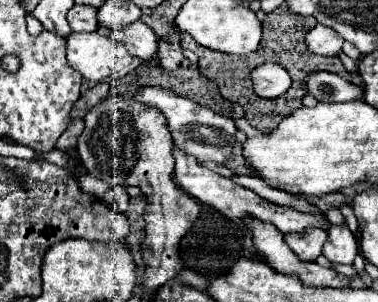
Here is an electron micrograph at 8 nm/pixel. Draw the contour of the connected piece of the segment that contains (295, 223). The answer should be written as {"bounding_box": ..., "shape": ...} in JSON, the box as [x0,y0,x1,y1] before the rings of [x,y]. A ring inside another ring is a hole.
{"bounding_box":[173,145,329,233],"shape":[[[173,145],[173,157],[175,157],[175,183],[179,187],[183,187],[189,195],[193,195],[197,201],[201,203],[207,203],[211,207],[215,207],[217,211],[221,211],[223,215],[227,215],[229,219],[237,219],[237,217],[243,217],[243,215],[251,215],[251,217],[257,217],[265,223],[271,223],[275,225],[281,233],[289,233],[289,231],[303,231],[303,229],[309,229],[309,227],[323,227],[327,229],[329,223],[325,217],[313,217],[313,215],[305,215],[301,211],[295,211],[291,207],[281,207],[281,205],[275,205],[263,197],[259,197],[257,193],[253,193],[251,189],[245,189],[237,183],[233,183],[229,177],[223,177],[219,173],[213,173],[211,169],[207,169],[205,165],[201,165],[193,155],[187,155],[183,153],[183,149],[175,147]]]}

